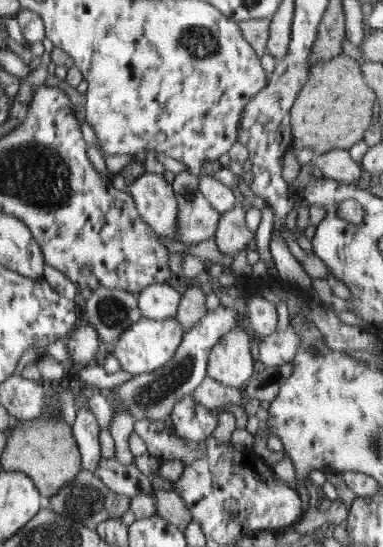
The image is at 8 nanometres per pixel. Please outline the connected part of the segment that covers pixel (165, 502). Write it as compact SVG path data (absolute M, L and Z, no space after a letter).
M157 489L152 496L156 501L156 514L159 518L167 520L172 526L185 530L187 525L193 521L189 508L173 490L163 491Z

